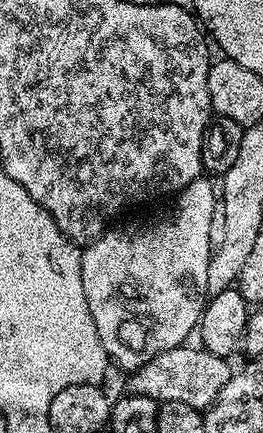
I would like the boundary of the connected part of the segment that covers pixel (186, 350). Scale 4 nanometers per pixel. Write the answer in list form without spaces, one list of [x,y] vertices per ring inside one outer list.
[[[184,345],[174,347],[149,361],[143,367],[130,372],[129,387],[136,395],[158,400],[159,403],[169,401],[185,401],[185,405],[193,405],[193,409],[206,412],[207,408],[219,398],[221,389],[231,380],[233,367],[221,355],[214,355],[203,350],[202,346]]]

